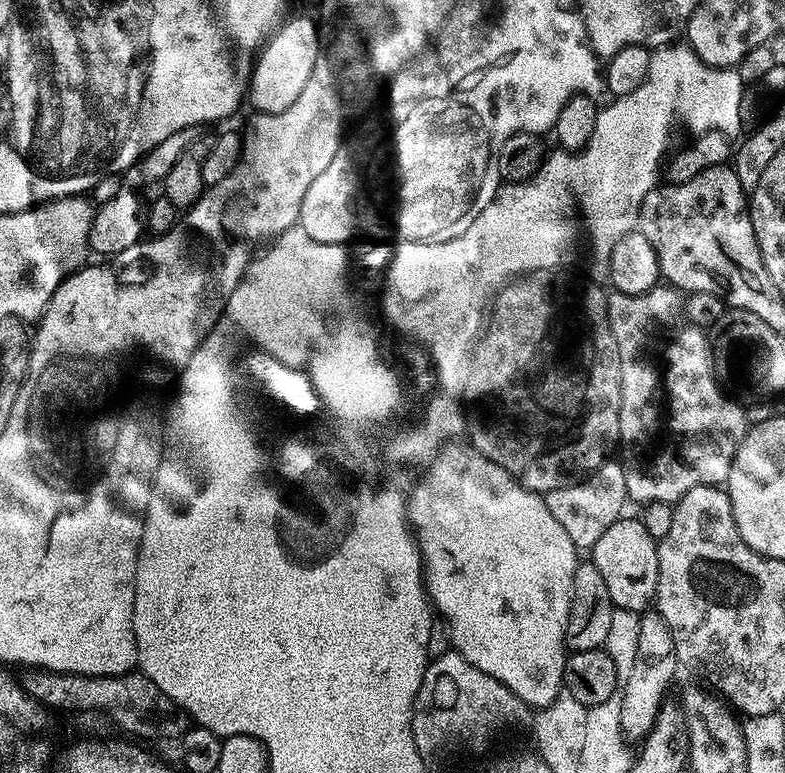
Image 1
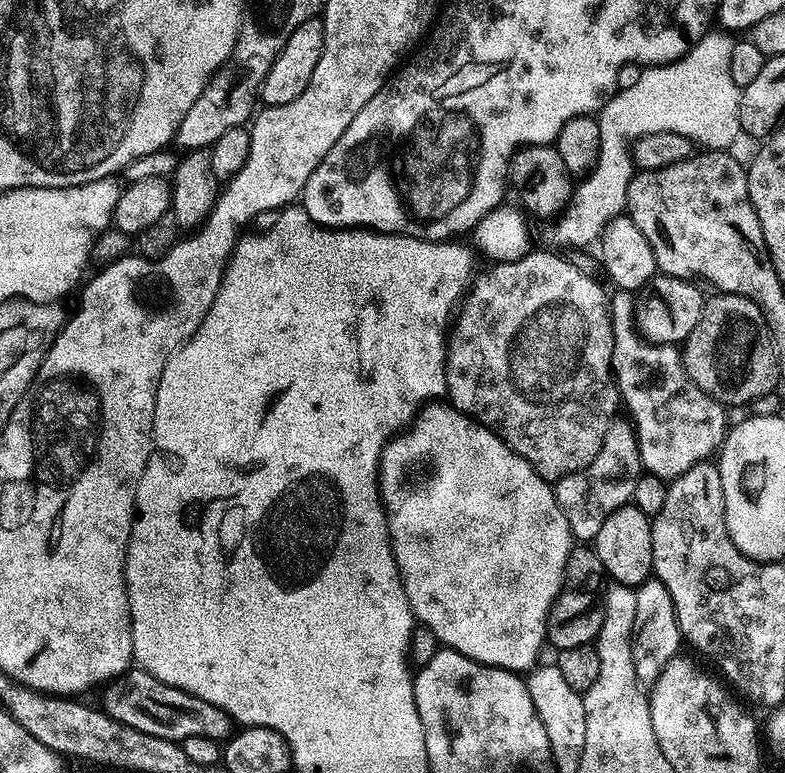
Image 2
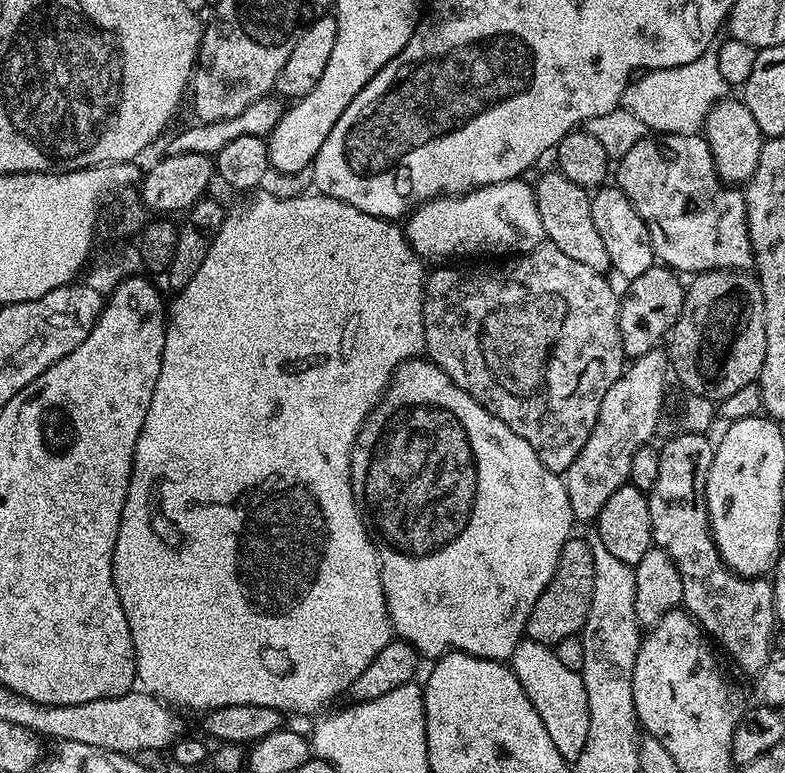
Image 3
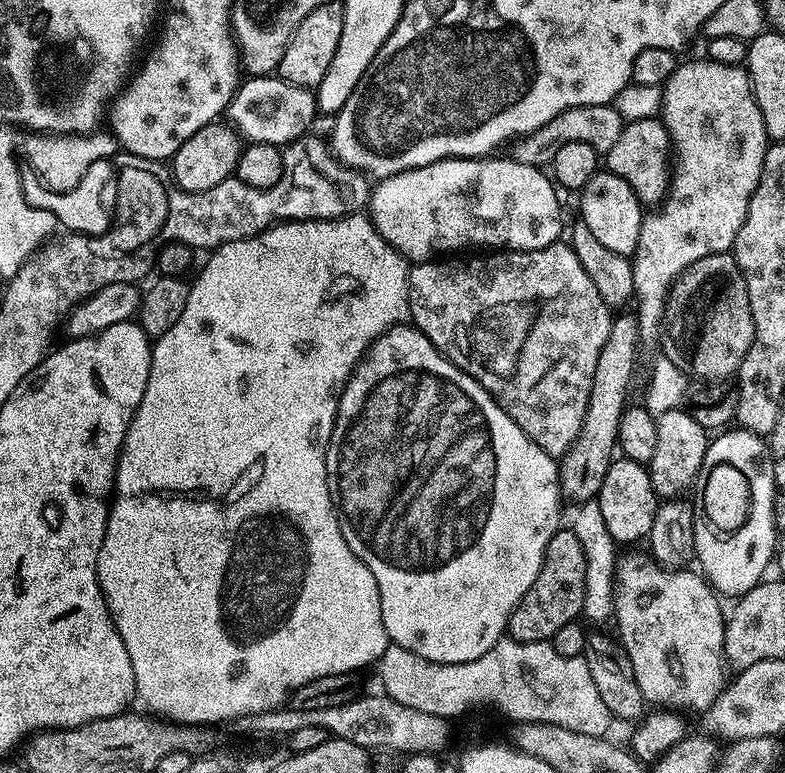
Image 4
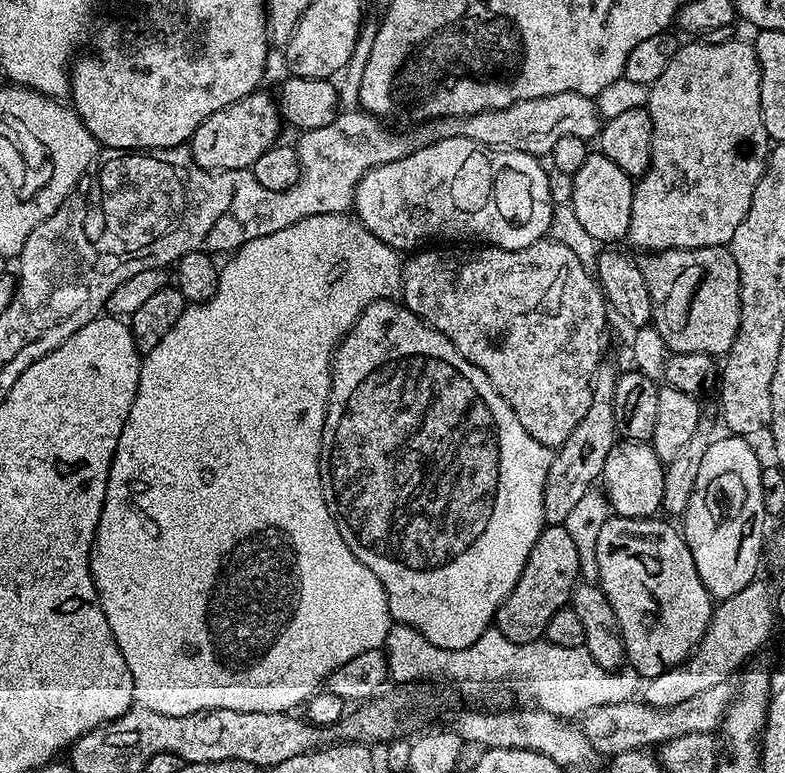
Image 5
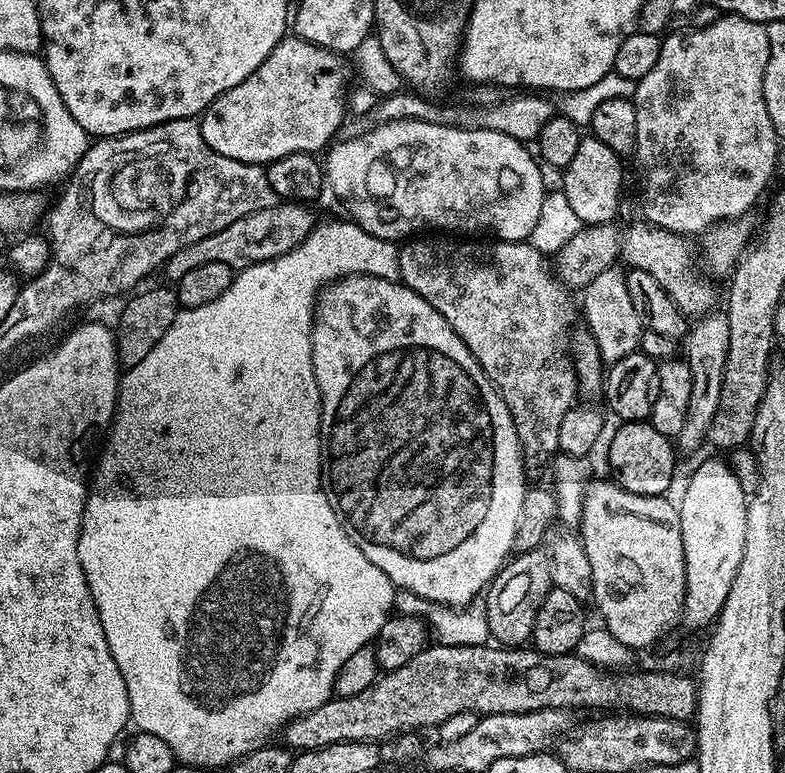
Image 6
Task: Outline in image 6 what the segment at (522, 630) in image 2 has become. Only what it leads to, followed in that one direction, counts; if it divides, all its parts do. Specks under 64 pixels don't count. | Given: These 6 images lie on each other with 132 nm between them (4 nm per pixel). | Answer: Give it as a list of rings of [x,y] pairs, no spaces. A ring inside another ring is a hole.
[[[345,276],[327,285],[316,297],[316,313],[312,319],[312,365],[320,391],[320,482],[336,517],[343,522],[348,537],[390,578],[399,591],[411,592],[435,604],[468,604],[483,593],[500,573],[514,552],[514,534],[518,530],[518,514],[522,514],[522,498],[526,498],[530,477],[524,466],[524,450],[506,402],[482,366],[470,354],[466,342],[454,334],[450,322],[414,290],[402,282],[377,276]]]

